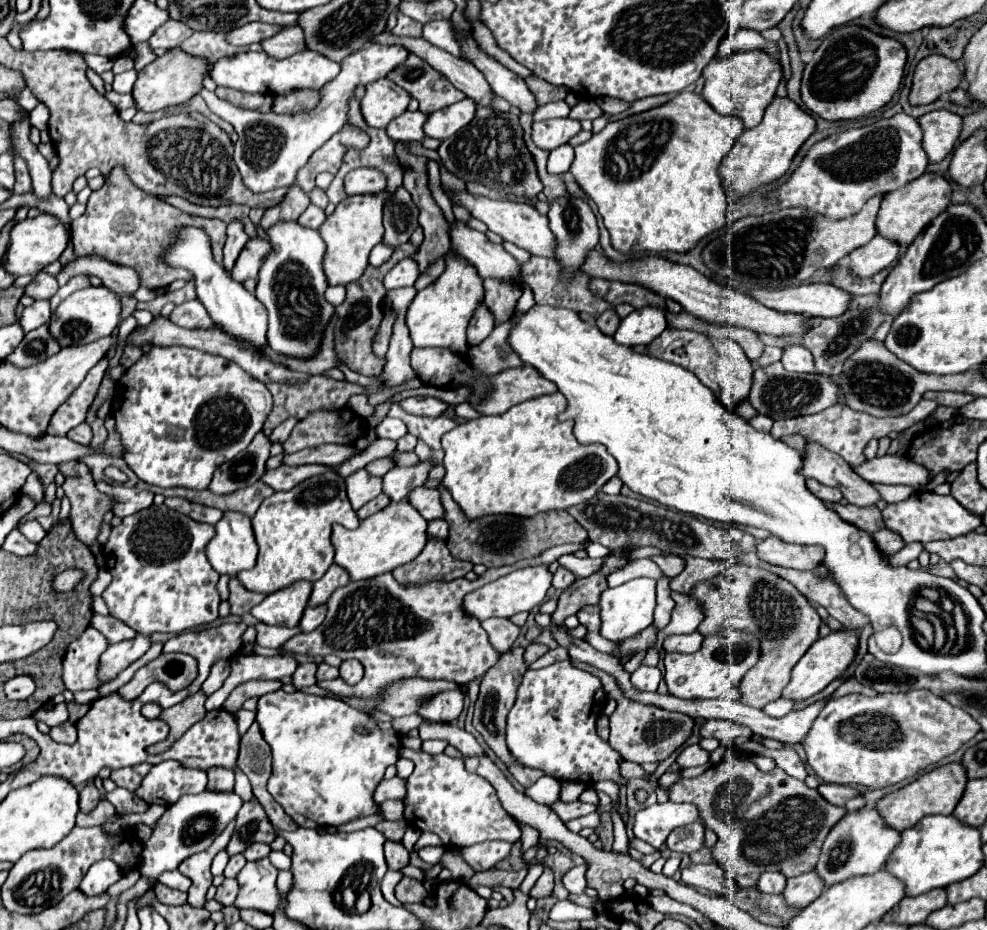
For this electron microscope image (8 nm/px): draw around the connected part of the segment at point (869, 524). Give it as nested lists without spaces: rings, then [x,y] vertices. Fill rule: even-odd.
[[[828,504],[828,506],[832,506],[832,510],[836,510],[842,516],[842,520],[846,520],[858,528],[864,528],[870,534],[884,528],[884,520],[882,520],[880,508],[876,504],[868,506],[868,508],[858,508],[854,504]]]

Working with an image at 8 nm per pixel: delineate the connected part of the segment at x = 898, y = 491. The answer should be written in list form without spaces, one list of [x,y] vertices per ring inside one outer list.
[[[873,484],[873,486],[888,504],[900,502],[910,497],[914,492],[916,493],[916,490],[904,485]]]

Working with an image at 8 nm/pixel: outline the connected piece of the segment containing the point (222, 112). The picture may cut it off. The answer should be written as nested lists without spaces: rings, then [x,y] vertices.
[[[370,44],[368,48],[354,52],[340,66],[340,74],[330,80],[318,92],[318,104],[312,110],[298,110],[294,114],[262,114],[258,110],[244,110],[220,100],[214,92],[202,88],[200,94],[206,100],[208,108],[220,118],[228,120],[236,134],[238,142],[234,144],[234,162],[242,174],[243,183],[252,192],[268,192],[274,188],[290,186],[296,180],[296,172],[308,162],[312,152],[320,148],[326,140],[330,140],[346,122],[348,104],[354,98],[354,90],[358,86],[368,86],[380,78],[386,78],[398,64],[402,64],[408,56],[408,50],[400,44]]]

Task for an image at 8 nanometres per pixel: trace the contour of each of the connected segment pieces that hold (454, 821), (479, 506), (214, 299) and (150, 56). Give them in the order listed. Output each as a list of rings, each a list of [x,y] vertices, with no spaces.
[[[404,746],[400,747],[398,758],[408,758],[416,764],[412,776],[406,780],[406,796],[402,800],[404,818],[410,826],[422,832],[438,834],[442,844],[448,848],[472,846],[486,840],[516,842],[520,838],[518,824],[502,808],[492,784],[466,772],[460,758],[450,758],[446,754],[430,756],[426,752]]]
[[[560,392],[544,394],[516,404],[500,416],[480,416],[458,424],[442,436],[446,454],[446,476],[442,482],[470,520],[486,514],[534,516],[544,510],[564,510],[592,498],[612,476],[616,476],[618,462],[602,444],[580,444],[574,436],[574,420],[558,422],[558,414],[564,412],[564,408],[566,400]]]
[[[182,226],[176,228],[172,232],[172,242],[164,248],[160,260],[172,268],[184,268],[192,274],[192,280],[196,284],[196,294],[198,300],[206,306],[208,314],[212,316],[212,320],[216,320],[216,324],[236,336],[236,338],[244,338],[252,344],[252,348],[256,350],[264,350],[266,348],[266,326],[268,326],[268,312],[264,308],[264,304],[260,304],[260,300],[250,294],[240,282],[236,282],[230,272],[218,264],[214,260],[212,254],[212,244],[208,234],[202,228],[194,228],[194,226]]]
[[[148,42],[136,44],[136,52],[138,52],[138,58],[136,58],[136,64],[134,64],[136,70],[142,70],[146,64],[156,60],[156,54],[154,54],[154,50],[152,50],[152,46]]]

